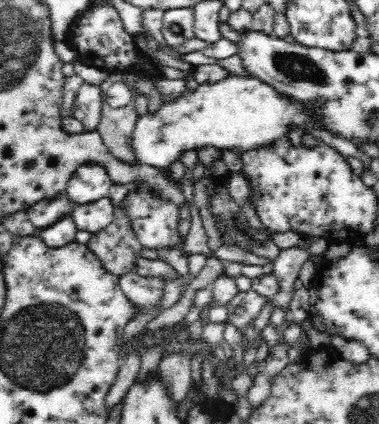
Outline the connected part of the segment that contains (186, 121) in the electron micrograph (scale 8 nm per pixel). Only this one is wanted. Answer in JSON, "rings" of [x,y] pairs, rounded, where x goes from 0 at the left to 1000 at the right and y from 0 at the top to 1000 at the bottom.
{"rings":[[[599,170],[599,179],[583,189],[533,191],[515,212],[491,208],[478,226],[435,233],[409,267],[391,264],[364,278],[348,323],[351,356],[361,361],[361,375],[375,387],[438,403],[456,382],[478,377],[478,368],[504,354],[525,361],[530,349],[573,349],[580,361],[604,354],[633,366],[683,349],[731,349],[747,344],[747,337],[768,340],[763,316],[773,311],[773,302],[789,302],[784,311],[799,311],[802,318],[805,311],[828,318],[844,307],[863,309],[858,276],[847,267],[852,245],[852,229],[828,229],[821,238],[784,238],[773,229],[747,229],[720,200],[665,175],[625,179]]]}

